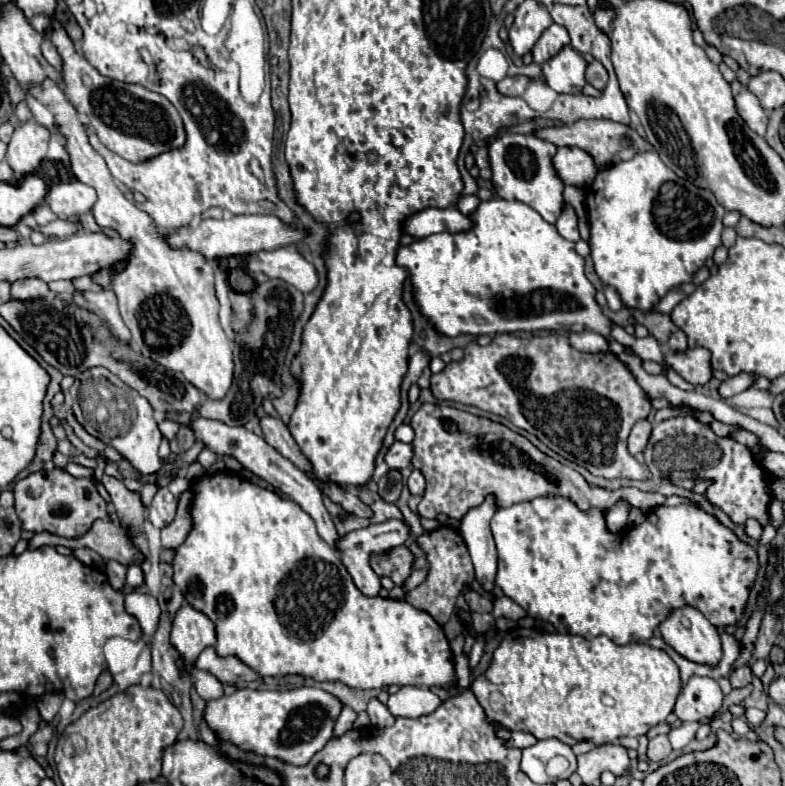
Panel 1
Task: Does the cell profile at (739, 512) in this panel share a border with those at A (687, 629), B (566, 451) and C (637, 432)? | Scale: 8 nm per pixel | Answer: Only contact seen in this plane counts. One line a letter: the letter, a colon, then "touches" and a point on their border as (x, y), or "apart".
A: apart
B: touches (644, 467)
C: touches (648, 440)

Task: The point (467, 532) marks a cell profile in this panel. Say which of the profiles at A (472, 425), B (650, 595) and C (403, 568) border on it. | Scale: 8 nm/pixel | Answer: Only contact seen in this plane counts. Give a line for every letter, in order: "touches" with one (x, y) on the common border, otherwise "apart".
A: touches (480, 504)
B: touches (495, 545)
C: apart

